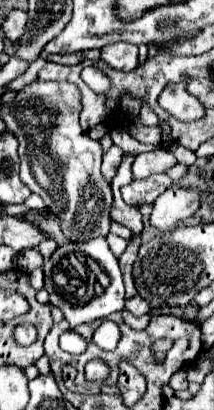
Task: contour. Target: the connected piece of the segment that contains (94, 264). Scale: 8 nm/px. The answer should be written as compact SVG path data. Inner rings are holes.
M105 238L89 242L67 242L59 246L49 260L43 264L45 290L49 292L49 304L57 306L71 326L95 322L107 318L113 312L123 310L125 286L119 270L119 262L109 250Z

